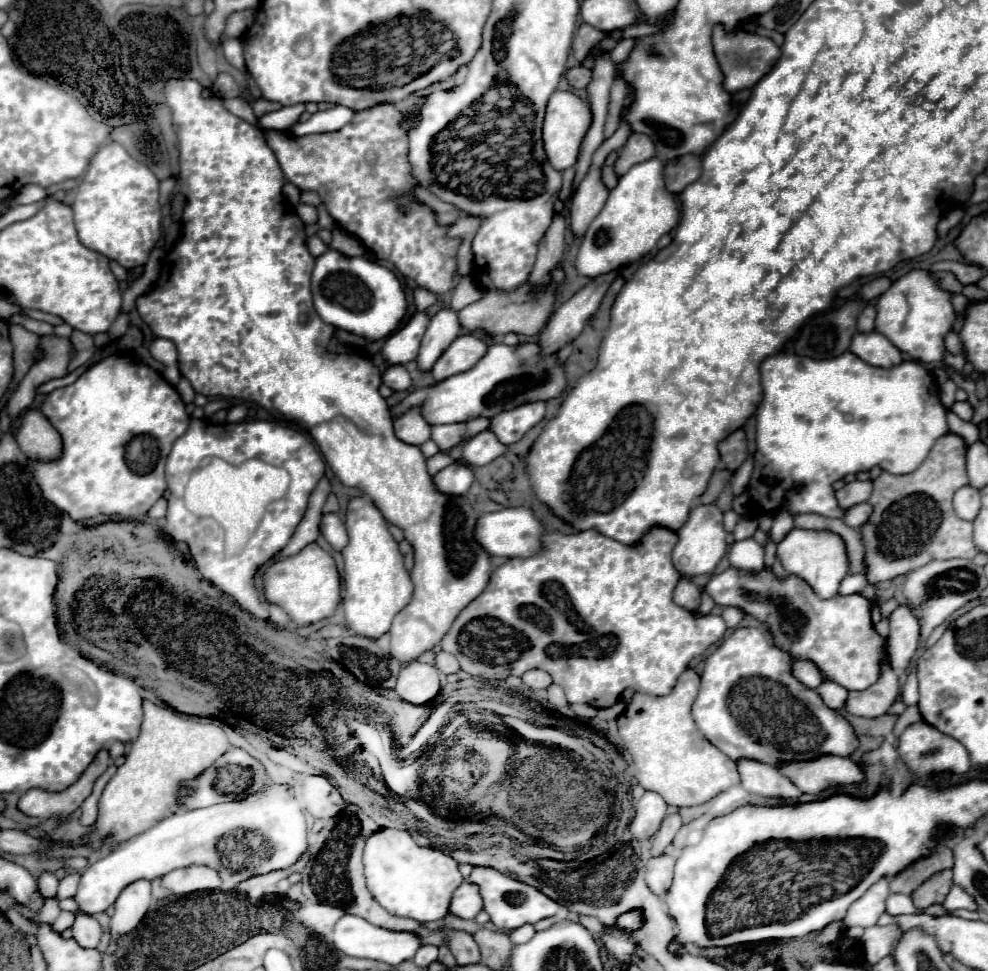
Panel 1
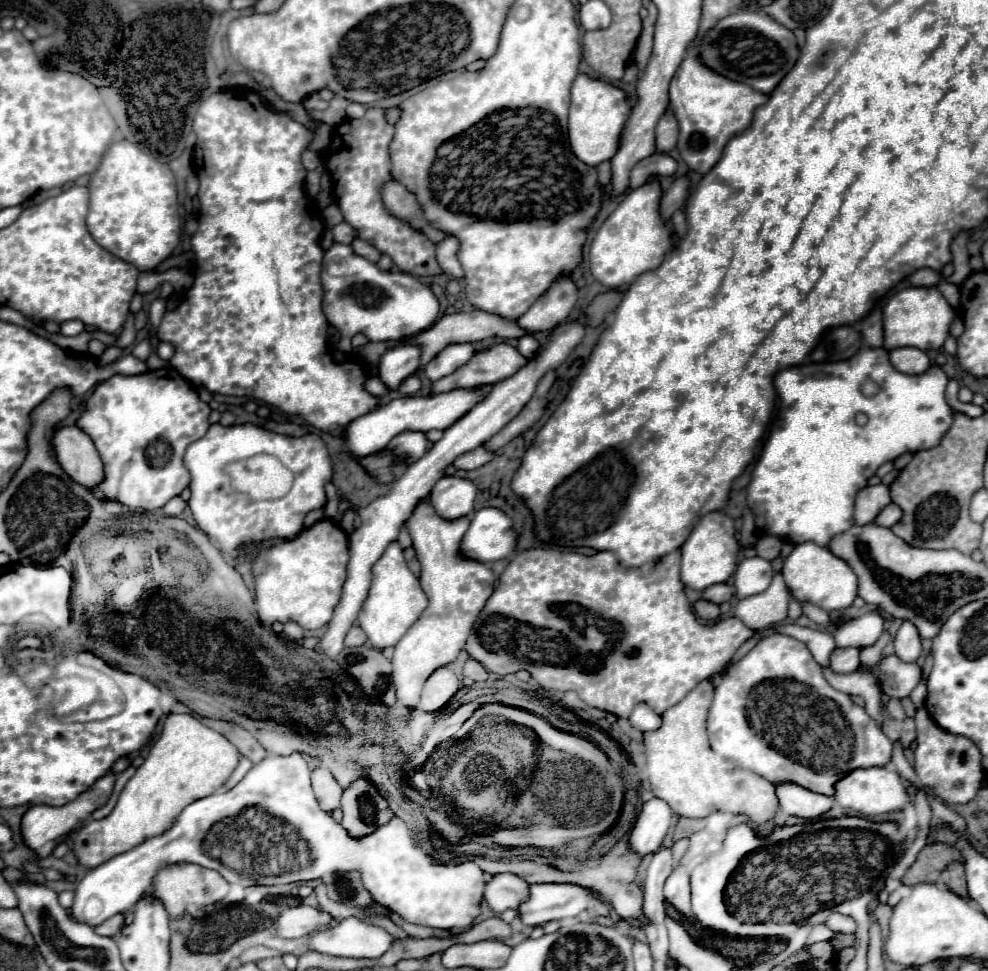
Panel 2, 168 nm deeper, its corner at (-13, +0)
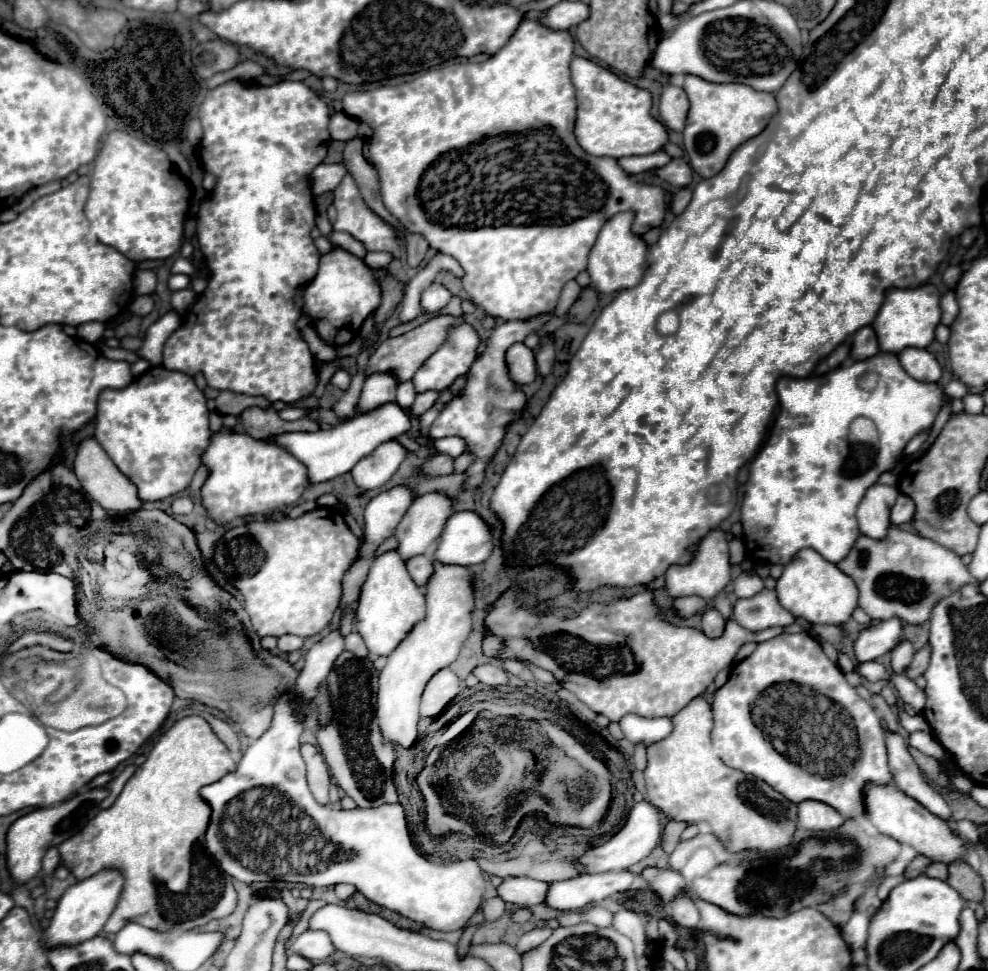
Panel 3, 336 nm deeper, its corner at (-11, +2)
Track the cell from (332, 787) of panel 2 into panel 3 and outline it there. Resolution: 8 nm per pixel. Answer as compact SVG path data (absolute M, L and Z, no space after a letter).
M302 745L302 757L306 761L306 771L308 771L306 777L308 777L310 791L320 805L326 805L328 803L330 773L328 773L328 767L324 763L324 757L314 745Z

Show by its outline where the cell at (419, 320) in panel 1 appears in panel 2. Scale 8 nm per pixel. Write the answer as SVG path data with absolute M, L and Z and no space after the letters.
M414 343L398 345L384 353L378 365L378 377L388 385L388 389L398 389L398 385L420 367L422 347Z

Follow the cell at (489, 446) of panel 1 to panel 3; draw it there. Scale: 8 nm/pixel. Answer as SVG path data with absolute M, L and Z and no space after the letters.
M432 453L426 463L422 465L422 473L426 477L436 477L436 475L450 475L452 473L452 463L454 459L440 455L440 453Z

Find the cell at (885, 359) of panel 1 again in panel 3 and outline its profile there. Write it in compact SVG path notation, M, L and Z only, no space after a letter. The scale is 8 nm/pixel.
M908 347L898 355L902 367L906 373L910 373L916 381L924 381L924 383L936 383L942 377L942 367L936 361L936 357L932 353L928 353L926 349L916 349L916 347Z

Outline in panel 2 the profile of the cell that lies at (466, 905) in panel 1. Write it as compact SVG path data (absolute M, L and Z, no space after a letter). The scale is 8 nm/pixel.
M510 873L494 875L484 889L484 899L496 915L500 915L506 909L518 909L518 905L526 897L528 897L528 883L518 875Z

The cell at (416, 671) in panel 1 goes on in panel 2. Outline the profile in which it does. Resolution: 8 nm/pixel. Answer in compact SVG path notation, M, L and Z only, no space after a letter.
M448 667L436 669L428 677L428 681L424 685L424 691L422 691L418 707L424 709L424 711L438 711L454 697L454 693L458 689L460 689L460 683L458 683L456 675Z

